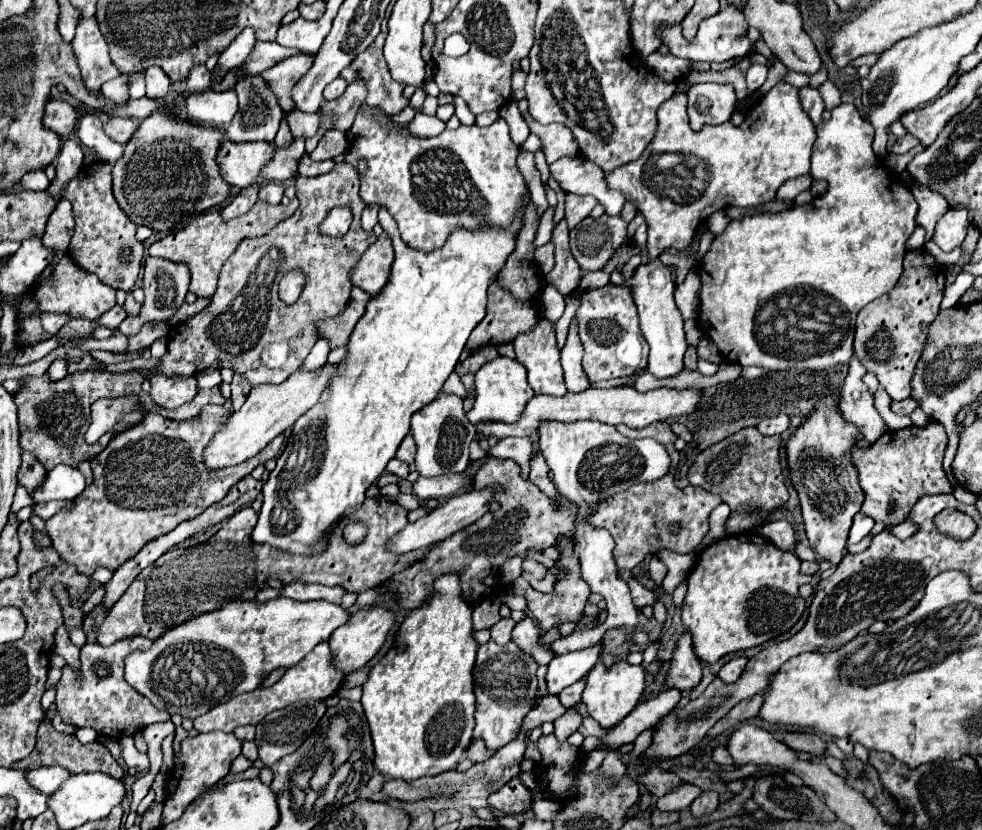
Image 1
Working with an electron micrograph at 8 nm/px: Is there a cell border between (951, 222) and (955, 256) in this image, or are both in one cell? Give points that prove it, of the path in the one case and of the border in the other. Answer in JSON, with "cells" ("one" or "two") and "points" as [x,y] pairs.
{"cells":"two","points":[[933,237],[935,243],[937,244],[937,246],[939,246],[941,250],[943,250],[943,252],[949,253],[961,247]]}

